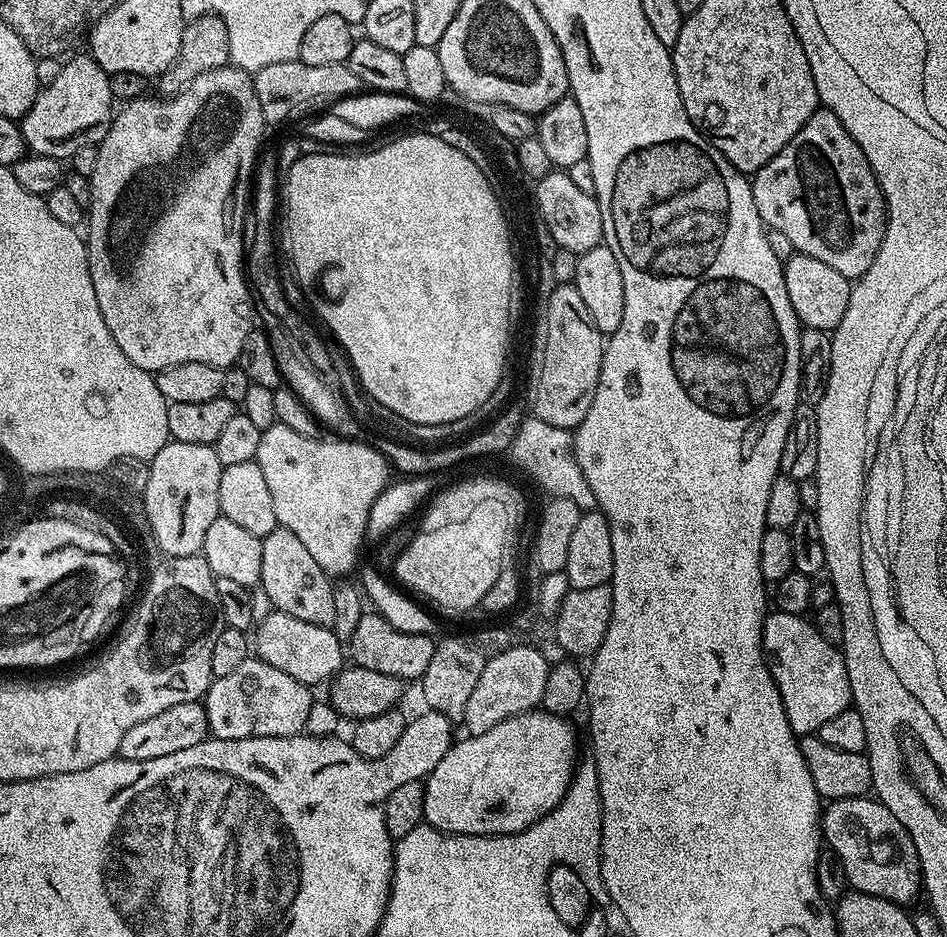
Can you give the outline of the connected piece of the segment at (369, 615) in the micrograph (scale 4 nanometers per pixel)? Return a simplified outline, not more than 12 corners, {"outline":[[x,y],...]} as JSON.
{"outline":[[366,610],[350,660],[405,682],[424,675],[437,641]]}

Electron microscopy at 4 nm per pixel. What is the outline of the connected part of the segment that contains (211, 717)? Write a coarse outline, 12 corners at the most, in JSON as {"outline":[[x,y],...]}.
{"outline":[[258,658],[202,700],[218,740],[303,733],[309,685]]}

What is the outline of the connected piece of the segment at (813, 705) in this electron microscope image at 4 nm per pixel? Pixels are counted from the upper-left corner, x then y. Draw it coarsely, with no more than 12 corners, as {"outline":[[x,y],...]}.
{"outline":[[769,611],[768,667],[797,737],[853,707],[843,651]]}

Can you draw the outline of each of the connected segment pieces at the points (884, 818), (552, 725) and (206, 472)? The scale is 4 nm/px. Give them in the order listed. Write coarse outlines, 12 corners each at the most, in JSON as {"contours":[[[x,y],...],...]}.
{"contours":[[[871,795],[831,801],[822,836],[855,891],[921,895],[914,838]],[[517,712],[457,739],[423,781],[424,820],[505,836],[559,806],[570,720]],[[172,440],[143,502],[159,551],[197,555],[220,515],[215,447]]]}

